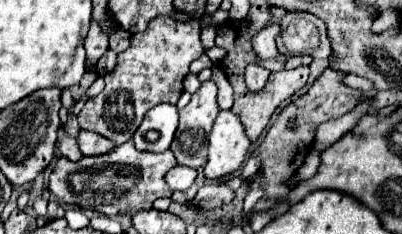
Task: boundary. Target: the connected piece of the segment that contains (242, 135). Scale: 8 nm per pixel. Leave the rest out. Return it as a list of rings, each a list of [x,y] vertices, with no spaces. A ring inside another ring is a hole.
[[[222,110],[210,132],[204,176],[208,180],[218,180],[226,174],[234,174],[246,160],[248,146],[250,140],[238,122],[238,116],[230,110]]]

